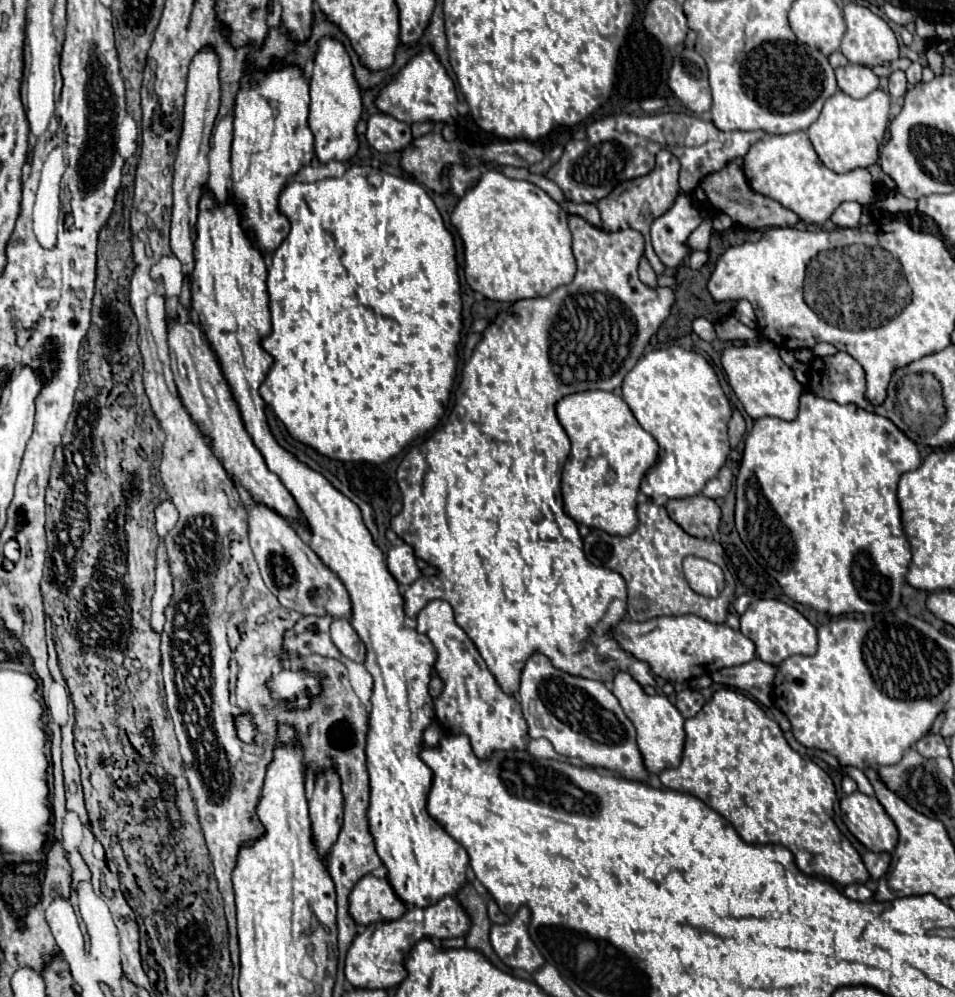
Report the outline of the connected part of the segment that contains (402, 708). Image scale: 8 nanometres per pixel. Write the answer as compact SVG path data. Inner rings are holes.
M206 191L200 203L196 233L192 307L240 409L248 435L262 453L268 469L280 477L302 513L302 533L308 545L342 579L352 601L350 623L366 645L366 669L374 679L366 733L366 767L370 775L368 831L374 837L376 853L388 869L388 881L396 895L406 905L428 907L444 895L458 893L466 883L468 865L466 849L454 841L426 809L432 769L420 759L420 751L424 747L422 735L434 719L434 701L428 693L428 683L436 649L426 635L420 635L408 625L398 583L386 567L384 553L366 529L358 505L342 495L322 473L310 469L280 447L268 427L266 403L258 393L274 363L274 357L262 347L262 339L272 333L266 263L246 235L236 205L232 201L218 205Z

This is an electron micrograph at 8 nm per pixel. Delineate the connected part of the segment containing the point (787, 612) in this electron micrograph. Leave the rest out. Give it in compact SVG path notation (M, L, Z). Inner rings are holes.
M756 599L750 603L746 613L740 617L740 631L754 641L756 655L766 663L780 665L792 655L814 655L816 653L816 627L794 607L778 599Z

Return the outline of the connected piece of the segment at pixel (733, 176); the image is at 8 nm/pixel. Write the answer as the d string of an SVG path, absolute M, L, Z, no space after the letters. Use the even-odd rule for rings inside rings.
M728 163L724 169L704 177L700 187L706 191L706 195L708 195L714 209L718 209L722 213L728 213L734 223L740 223L744 227L750 227L750 229L792 227L794 223L798 223L798 217L792 211L780 207L780 203L776 203L774 199L752 191L750 185L748 185L746 175L744 175L744 171L742 171L742 167L738 163Z

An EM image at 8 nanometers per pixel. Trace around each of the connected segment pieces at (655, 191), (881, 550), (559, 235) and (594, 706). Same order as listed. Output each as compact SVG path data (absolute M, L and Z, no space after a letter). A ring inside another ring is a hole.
M660 149L658 155L656 155L656 167L648 175L636 177L636 179L630 179L630 181L622 181L608 197L598 201L598 211L600 211L604 231L622 231L622 229L630 227L630 229L636 229L644 235L644 239L646 239L646 257L648 257L652 269L656 271L656 275L662 275L666 271L666 267L656 257L652 245L648 245L650 225L652 225L654 219L664 215L674 205L676 197L680 195L678 171L680 171L678 159L668 149Z
M806 391L800 397L798 419L782 421L776 417L762 417L754 421L754 429L746 437L746 449L744 449L740 473L736 479L736 529L740 533L740 539L752 553L752 557L758 561L758 565L764 567L766 573L772 575L780 583L784 595L790 597L792 601L808 605L828 615L892 611L900 605L904 577L908 571L908 563L912 559L912 553L910 553L910 547L908 547L908 541L902 529L902 521L900 521L896 487L898 487L900 475L906 471L914 471L918 465L920 465L920 453L916 445L890 419L884 419L876 413L868 413L856 405L838 405L838 403L820 399Z
M486 171L478 185L472 187L456 205L452 225L458 229L464 243L466 281L490 301L514 303L530 297L544 297L556 287L568 285L576 273L576 261L572 255L572 235L568 229L568 215L562 207L550 199L542 189L528 181L508 179L500 171Z
M534 653L524 665L518 695L532 739L544 737L554 745L558 753L580 757L586 765L604 767L624 779L642 783L650 779L636 743L636 729L624 715L614 693L602 681L568 675L552 667L552 663L544 659L544 655ZM560 713L566 715L566 721L560 719Z

